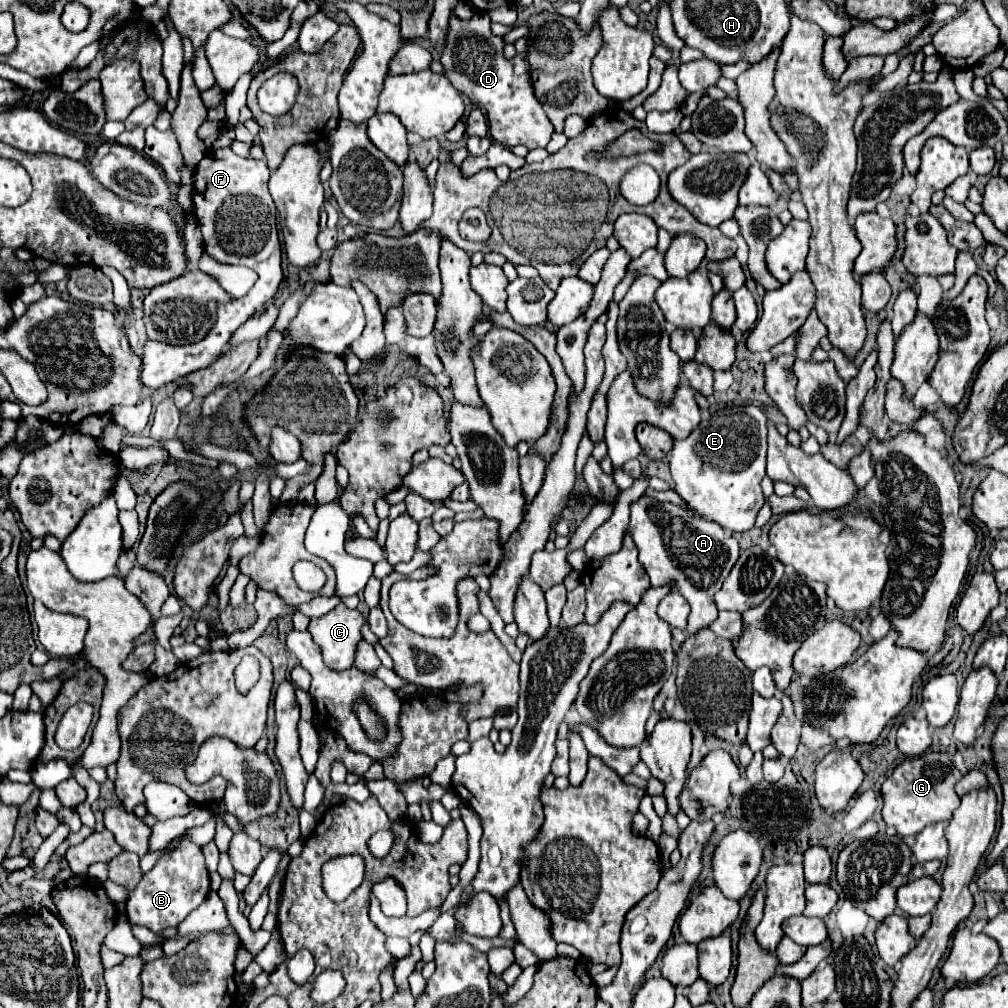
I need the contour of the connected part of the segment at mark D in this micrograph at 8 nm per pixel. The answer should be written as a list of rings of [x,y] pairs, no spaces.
[[[486,12],[474,14],[470,20],[450,18],[450,32],[442,50],[444,76],[450,84],[476,102],[488,116],[488,132],[492,140],[506,148],[524,144],[528,150],[546,148],[554,126],[550,124],[542,104],[534,98],[530,84],[530,66],[522,56],[506,60],[502,56],[504,42],[490,32],[490,18]]]

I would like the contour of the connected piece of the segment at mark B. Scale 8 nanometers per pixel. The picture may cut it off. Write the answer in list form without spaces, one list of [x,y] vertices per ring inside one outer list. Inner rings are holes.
[[[182,840],[178,848],[162,856],[156,866],[146,872],[126,902],[126,914],[132,924],[146,926],[152,932],[164,932],[170,926],[178,926],[192,910],[196,910],[210,892],[210,878],[204,864],[200,846],[190,840]]]

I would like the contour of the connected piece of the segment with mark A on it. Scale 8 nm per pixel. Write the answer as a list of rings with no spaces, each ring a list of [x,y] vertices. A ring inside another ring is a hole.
[[[640,496],[630,504],[628,532],[640,550],[640,562],[644,564],[650,584],[664,586],[674,582],[678,592],[688,600],[692,612],[686,632],[700,632],[718,618],[714,594],[722,588],[734,562],[738,560],[738,542],[716,522],[690,516],[676,504],[658,502],[650,496]]]

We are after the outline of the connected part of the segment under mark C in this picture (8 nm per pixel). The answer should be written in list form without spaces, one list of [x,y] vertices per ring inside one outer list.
[[[342,602],[322,618],[312,618],[308,632],[322,646],[324,662],[332,670],[354,666],[356,648],[362,640],[366,618],[358,610],[346,608]]]

